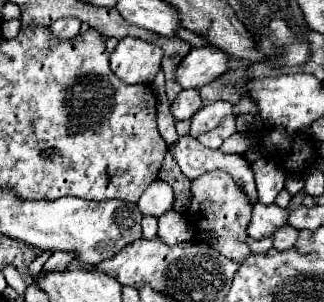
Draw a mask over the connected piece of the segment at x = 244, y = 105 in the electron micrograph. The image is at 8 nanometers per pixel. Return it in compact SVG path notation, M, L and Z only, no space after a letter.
M246 95L241 96L239 102L236 104L236 111L240 114L252 113L253 115L258 115L258 108L256 104Z

